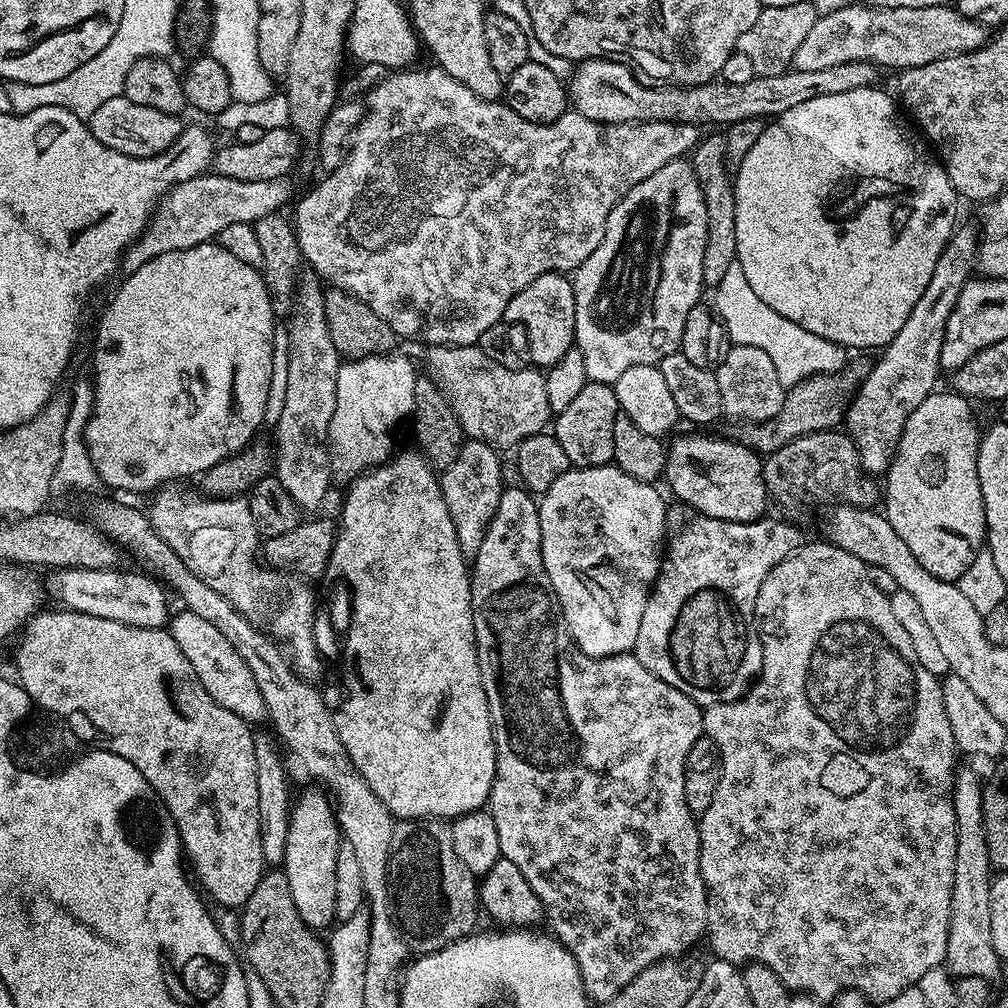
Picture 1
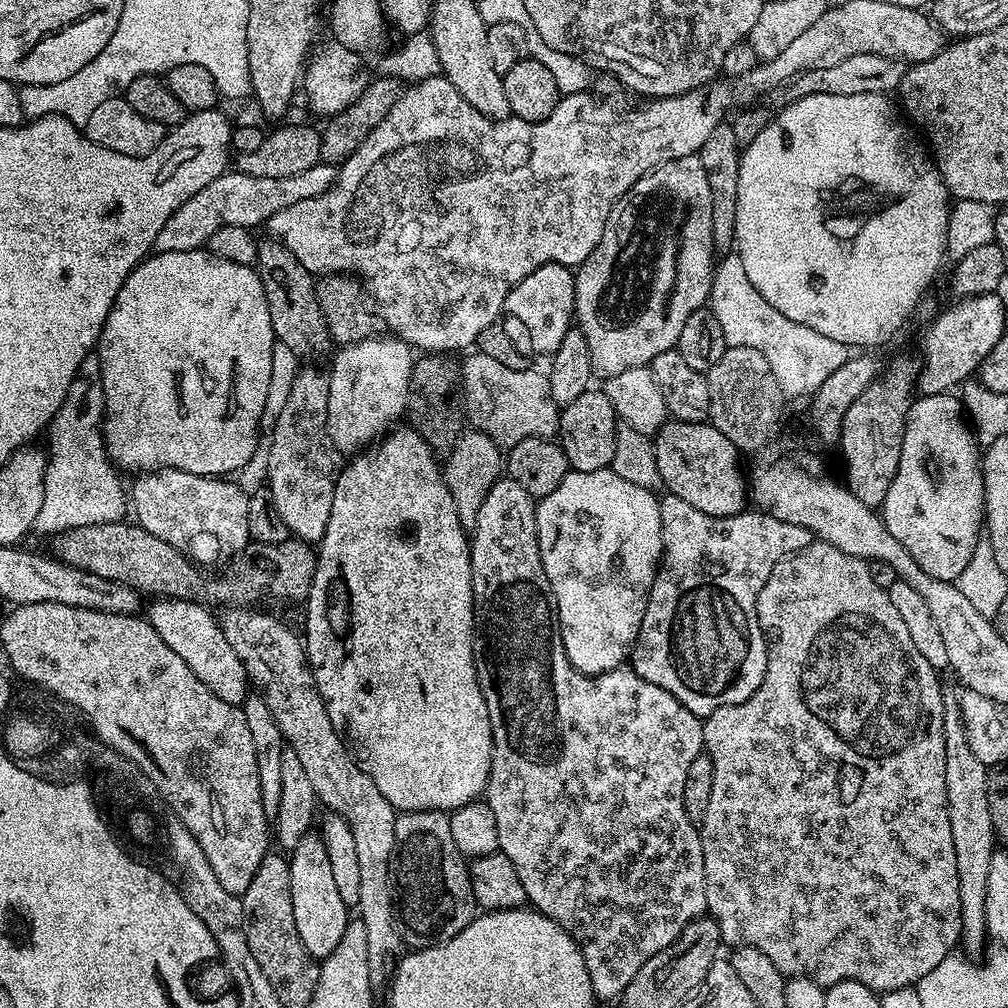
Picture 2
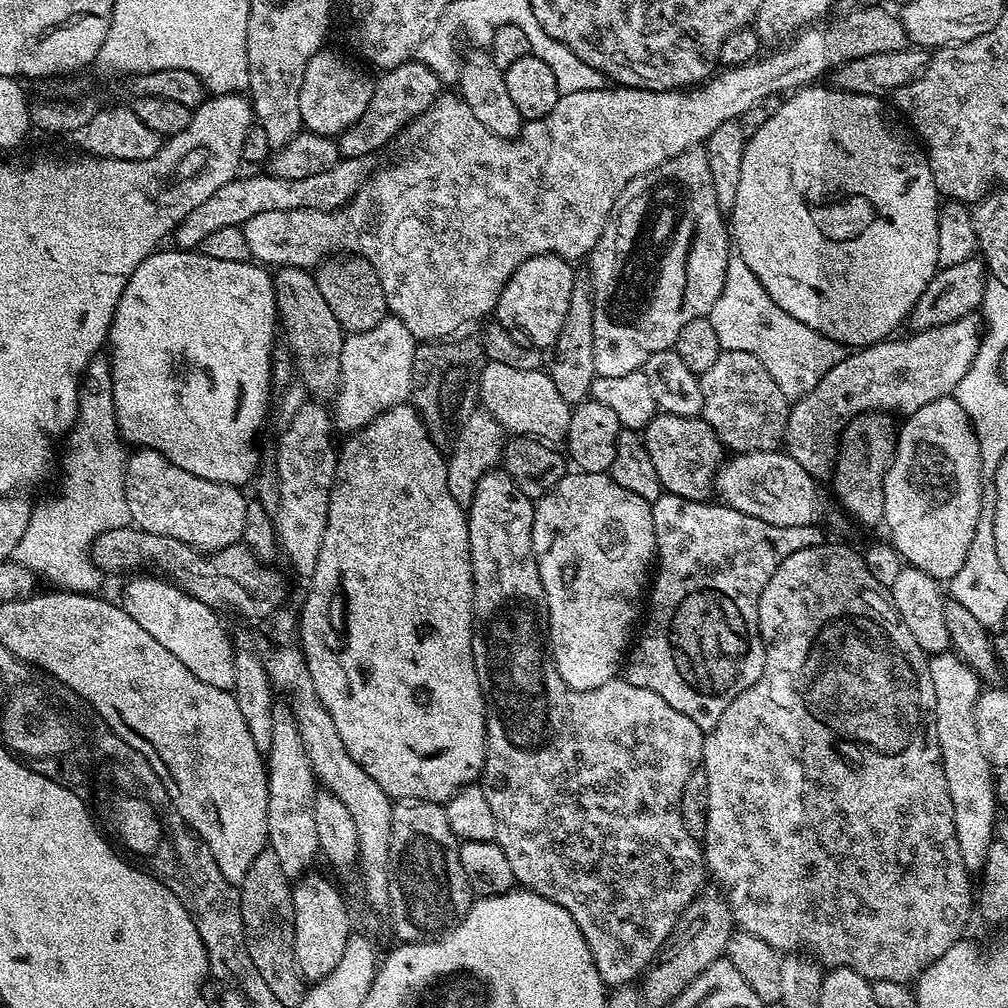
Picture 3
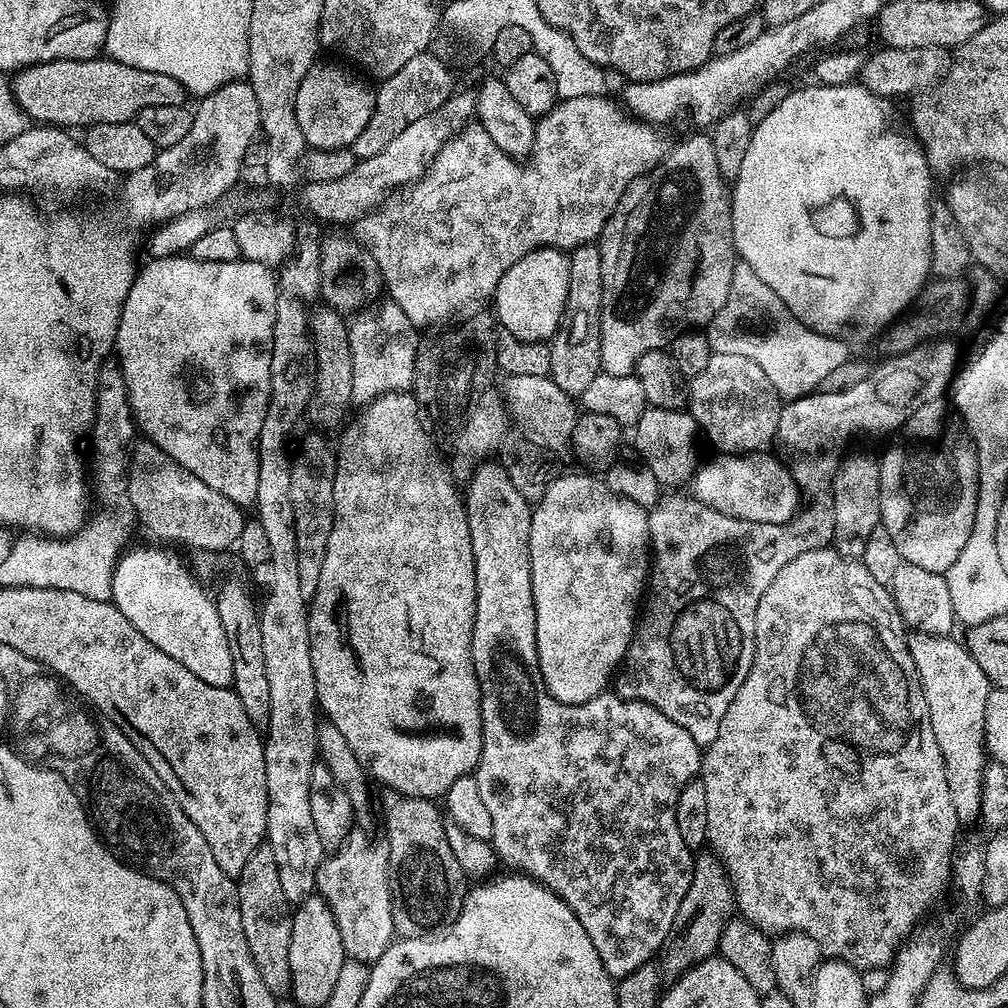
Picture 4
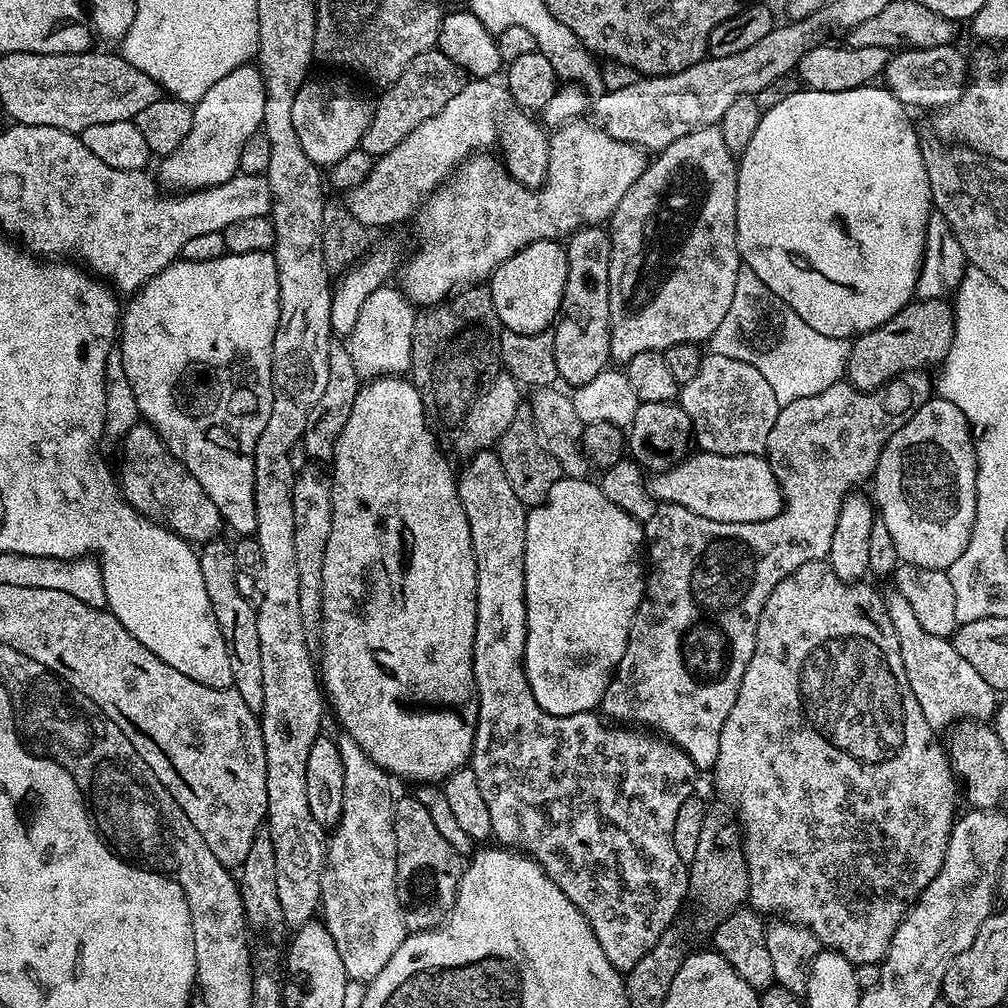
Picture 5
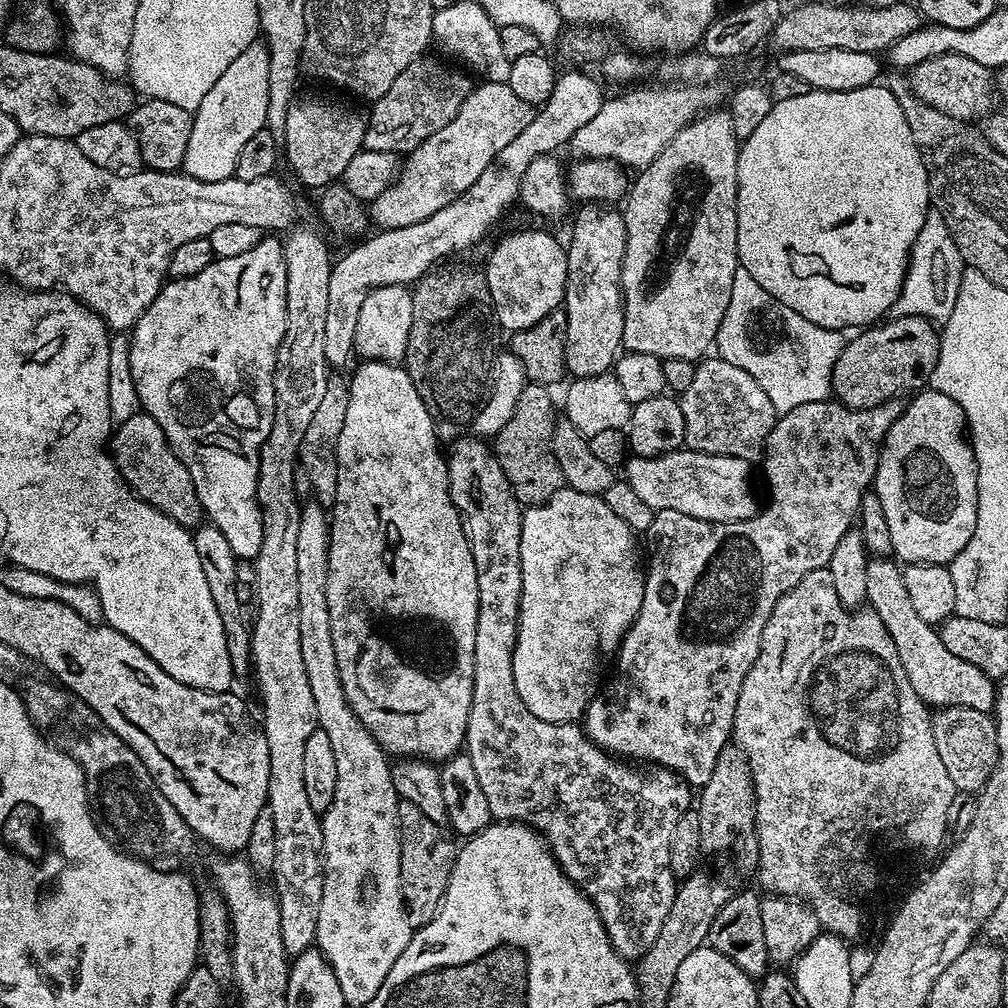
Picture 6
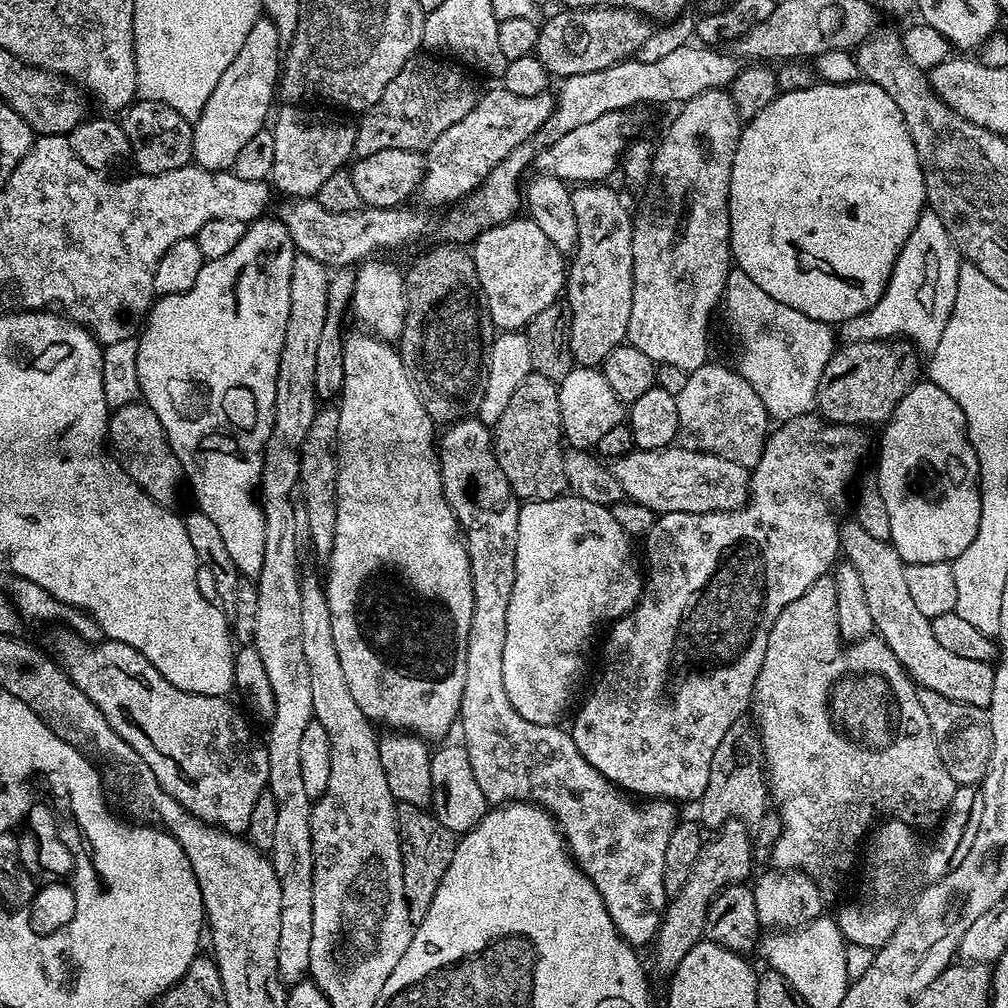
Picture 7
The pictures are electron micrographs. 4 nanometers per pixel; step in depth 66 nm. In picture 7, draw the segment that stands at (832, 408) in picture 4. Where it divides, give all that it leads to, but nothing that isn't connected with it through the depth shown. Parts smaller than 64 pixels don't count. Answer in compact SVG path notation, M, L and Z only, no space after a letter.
M816 414L785 420L771 429L762 450L762 458L750 469L747 504L733 512L661 512L657 515L654 526L646 537L648 568L646 564L644 591L631 613L607 629L608 641L604 644L604 669L600 672L600 681L593 686L592 693L585 698L584 705L577 710L570 725L578 754L582 754L582 758L586 758L586 762L590 762L590 766L594 766L594 770L598 770L598 774L602 774L611 784L627 793L634 792L638 798L673 802L699 801L706 790L706 781L710 779L710 761L714 758L714 750L718 750L718 742L722 742L726 730L730 730L730 726L737 724L743 717L740 715L749 711L758 670L762 670L762 658L766 654L766 642L770 638L774 622L778 622L778 614L782 614L790 602L802 598L802 594L806 594L806 590L810 590L816 580L829 575L841 555L842 524L828 513L828 503L838 503L843 498L844 491L853 487L861 471L860 459L868 448L868 440L860 432L863 431L859 427L829 423Z

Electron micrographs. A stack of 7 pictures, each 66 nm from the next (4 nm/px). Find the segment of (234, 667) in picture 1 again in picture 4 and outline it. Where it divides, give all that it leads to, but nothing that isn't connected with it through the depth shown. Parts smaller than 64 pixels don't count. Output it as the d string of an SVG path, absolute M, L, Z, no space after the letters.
M156 546L160 548L132 548L123 553L117 559L115 568L112 569L112 598L111 603L115 604L118 610L122 610L122 614L126 614L126 622L130 622L130 626L134 626L134 630L138 630L138 634L142 634L142 638L146 638L149 642L154 642L154 646L158 646L158 650L162 650L162 654L170 654L170 658L174 658L174 662L182 662L182 666L186 666L186 670L190 670L190 674L195 674L197 678L202 678L202 682L210 682L210 686L218 686L219 688L231 688L232 679L234 678L234 666L230 663L230 645L226 642L226 634L222 631L222 621L218 618L218 610L216 609L216 601L211 595L204 593L199 582L192 577L192 572L175 556L172 552L167 552L167 547Z

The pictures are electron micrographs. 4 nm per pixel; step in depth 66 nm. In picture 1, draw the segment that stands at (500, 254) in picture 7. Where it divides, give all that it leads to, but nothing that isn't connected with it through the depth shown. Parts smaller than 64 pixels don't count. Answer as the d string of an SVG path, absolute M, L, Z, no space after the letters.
M551 272L542 274L542 278L534 278L526 290L518 290L518 294L510 298L504 311L504 320L509 325L521 324L524 327L524 340L528 343L527 359L537 369L551 368L560 361L562 354L566 354L566 350L574 347L576 339L576 303L571 279L562 272Z

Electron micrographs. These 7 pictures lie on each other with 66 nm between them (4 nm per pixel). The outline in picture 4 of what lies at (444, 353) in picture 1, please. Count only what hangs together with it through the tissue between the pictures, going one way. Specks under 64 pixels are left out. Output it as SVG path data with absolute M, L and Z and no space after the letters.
M518 374L517 376L508 376L505 381L502 395L511 419L515 423L517 420L520 423L517 425L521 429L527 430L533 437L538 438L549 452L561 454L560 452L565 451L567 453L572 446L572 435L578 415L578 408L573 397L558 390L558 386L554 386L552 377L549 375Z

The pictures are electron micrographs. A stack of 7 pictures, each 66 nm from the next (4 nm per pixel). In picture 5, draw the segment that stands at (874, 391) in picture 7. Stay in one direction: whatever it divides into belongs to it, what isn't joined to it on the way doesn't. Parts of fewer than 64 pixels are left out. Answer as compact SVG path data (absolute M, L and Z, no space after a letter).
M913 299L912 303L898 310L894 318L853 339L845 368L847 381L860 392L872 392L906 372L927 369L927 364L937 365L948 355L955 321L953 305L947 299Z

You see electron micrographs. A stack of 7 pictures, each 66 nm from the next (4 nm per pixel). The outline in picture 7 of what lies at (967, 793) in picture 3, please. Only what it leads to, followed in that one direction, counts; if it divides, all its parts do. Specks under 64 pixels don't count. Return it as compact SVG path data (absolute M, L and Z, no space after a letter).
M848 522L840 530L842 556L847 563L858 570L862 578L862 590L866 590L866 606L870 606L870 618L873 629L894 650L894 658L919 687L937 691L950 700L988 709L990 694L994 694L995 667L987 660L958 658L950 654L934 638L934 630L929 617L923 616L910 599L910 590L906 587L905 562L898 550L887 540L873 538L866 534L862 526Z

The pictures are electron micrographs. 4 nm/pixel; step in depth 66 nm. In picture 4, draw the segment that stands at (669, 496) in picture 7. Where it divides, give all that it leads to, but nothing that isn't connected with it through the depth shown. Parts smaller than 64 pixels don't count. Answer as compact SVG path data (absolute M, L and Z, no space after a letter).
M753 452L751 454L716 454L713 455L713 460L705 459L701 463L700 467L697 468L696 473L692 476L690 481L690 494L698 502L702 502L706 506L710 506L714 510L718 510L722 514L726 514L730 518L742 518L746 522L766 522L767 524L781 524L787 520L792 520L797 512L802 507L802 493L799 485L796 484L796 478L793 469L789 467L783 459L768 456L772 454L765 454L764 452Z

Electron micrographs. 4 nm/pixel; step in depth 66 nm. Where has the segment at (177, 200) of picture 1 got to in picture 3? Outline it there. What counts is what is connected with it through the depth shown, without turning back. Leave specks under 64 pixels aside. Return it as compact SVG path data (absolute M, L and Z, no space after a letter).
M341 158L330 170L322 170L322 174L310 174L310 178L278 178L271 174L264 176L237 175L235 180L226 182L222 190L210 194L202 206L190 210L186 218L182 218L174 233L175 247L180 250L199 249L202 238L214 230L222 230L222 226L243 226L254 214L266 214L270 210L298 210L299 208L317 208L331 210L340 208L352 199L355 192L366 179L365 161L346 160Z

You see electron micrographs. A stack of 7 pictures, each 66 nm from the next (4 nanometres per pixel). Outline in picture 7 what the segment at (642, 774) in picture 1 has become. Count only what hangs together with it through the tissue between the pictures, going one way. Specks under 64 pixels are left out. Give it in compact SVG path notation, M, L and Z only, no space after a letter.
M467 418L457 420L455 424L447 425L443 429L444 437L438 440L438 463L440 465L440 477L444 487L444 496L452 508L456 521L460 523L461 532L466 534L468 545L468 557L470 558L470 574L472 575L472 589L474 590L474 614L470 622L470 634L468 635L468 645L466 646L466 686L462 694L460 703L460 714L458 717L458 728L464 731L462 743L465 750L470 754L470 767L474 769L474 779L478 781L478 787L482 789L482 794L486 794L489 805L499 806L513 802L523 802L526 804L539 804L544 811L552 815L560 835L564 837L565 845L576 865L584 871L586 878L594 882L598 894L602 894L606 910L618 930L618 934L627 944L633 948L643 949L643 944L651 945L656 939L656 932L660 929L660 918L664 914L670 899L670 894L664 885L664 871L666 870L666 846L670 843L670 834L675 830L678 817L676 817L677 805L670 800L649 799L647 802L634 802L631 804L629 797L620 788L611 784L582 754L578 754L578 746L574 746L574 738L571 731L560 729L556 724L535 724L526 722L514 706L510 706L510 698L506 698L506 690L502 686L502 646L506 646L506 618L507 611L510 610L510 594L514 594L514 578L516 577L516 547L518 546L518 514L520 513L521 501L512 493L510 482L506 482L506 474L502 474L502 466L498 466L498 458L492 449L492 432L489 425L484 424L478 418Z

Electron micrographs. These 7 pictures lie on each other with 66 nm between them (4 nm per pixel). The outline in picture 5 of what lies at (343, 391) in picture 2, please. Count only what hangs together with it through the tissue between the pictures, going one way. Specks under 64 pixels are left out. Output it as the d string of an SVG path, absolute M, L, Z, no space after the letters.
M385 286L374 290L362 302L358 322L346 337L346 347L350 358L354 358L354 370L361 378L378 376L398 376L412 367L412 335L418 312L396 286Z

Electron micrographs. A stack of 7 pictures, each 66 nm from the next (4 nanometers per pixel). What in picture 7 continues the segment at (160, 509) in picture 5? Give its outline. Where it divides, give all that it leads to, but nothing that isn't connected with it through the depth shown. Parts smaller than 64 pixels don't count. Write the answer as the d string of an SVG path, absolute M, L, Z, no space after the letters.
M137 402L115 409L108 418L106 444L122 470L126 470L126 474L130 474L130 478L134 478L143 492L154 498L154 502L165 506L175 505L180 484L182 488L185 479L184 469L168 444L166 430L162 430L162 422L158 422L158 414L154 414L148 404Z

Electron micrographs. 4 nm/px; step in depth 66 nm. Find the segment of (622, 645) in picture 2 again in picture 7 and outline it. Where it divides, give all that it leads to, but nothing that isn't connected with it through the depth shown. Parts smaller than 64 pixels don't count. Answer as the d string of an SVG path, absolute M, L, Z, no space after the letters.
M565 494L553 500L529 500L521 503L518 514L518 546L516 547L516 577L514 578L514 594L510 594L510 610L506 618L506 646L502 646L502 686L506 690L506 698L510 698L510 706L526 718L526 722L535 724L556 724L563 714L564 707L572 700L572 691L588 664L588 651L592 648L592 639L600 627L611 625L613 622L624 619L636 607L640 594L644 591L642 568L636 565L636 556L632 553L633 541L618 526L611 507L598 502L586 502L586 498L578 498Z

